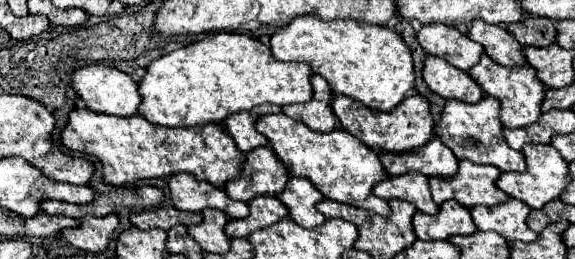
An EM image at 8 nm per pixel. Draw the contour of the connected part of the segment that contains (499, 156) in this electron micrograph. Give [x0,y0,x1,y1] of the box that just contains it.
[435,96,525,172]

